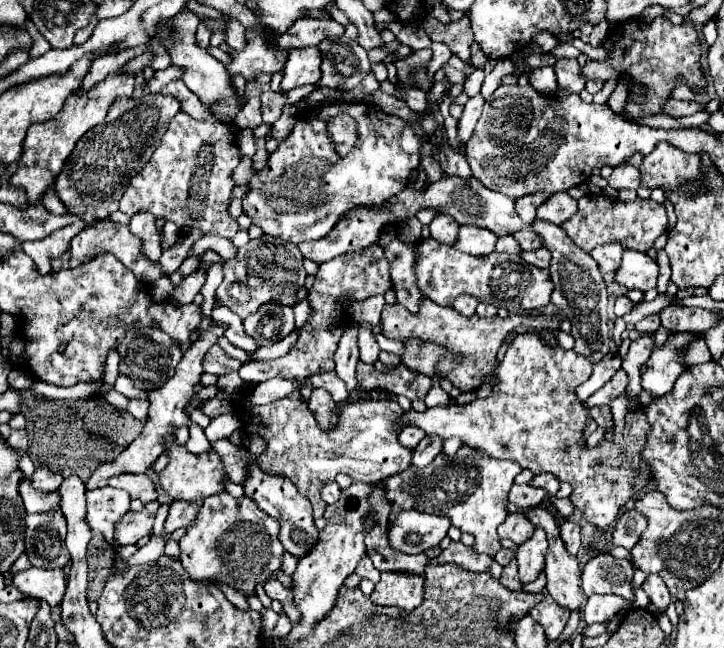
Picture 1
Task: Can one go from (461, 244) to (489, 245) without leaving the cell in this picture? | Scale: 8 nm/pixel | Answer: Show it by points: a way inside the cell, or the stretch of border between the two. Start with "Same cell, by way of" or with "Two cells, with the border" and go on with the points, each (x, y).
Same cell, by way of (475, 244)

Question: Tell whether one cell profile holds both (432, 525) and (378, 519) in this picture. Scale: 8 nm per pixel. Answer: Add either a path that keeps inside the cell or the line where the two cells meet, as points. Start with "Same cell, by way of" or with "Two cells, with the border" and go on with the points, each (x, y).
Two cells, with the border (391, 521), (391, 546), (394, 546), (394, 549), (399, 550), (399, 552), (406, 552), (407, 554), (415, 555), (423, 553)

